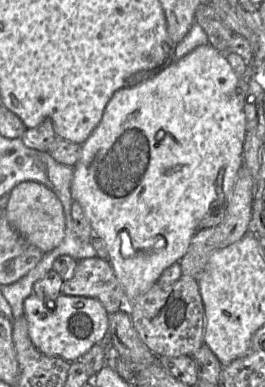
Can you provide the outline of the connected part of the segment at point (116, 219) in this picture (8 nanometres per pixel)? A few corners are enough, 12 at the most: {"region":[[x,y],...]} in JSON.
{"region":[[209,43],[116,91],[71,194],[125,305],[226,207],[247,78]]}

